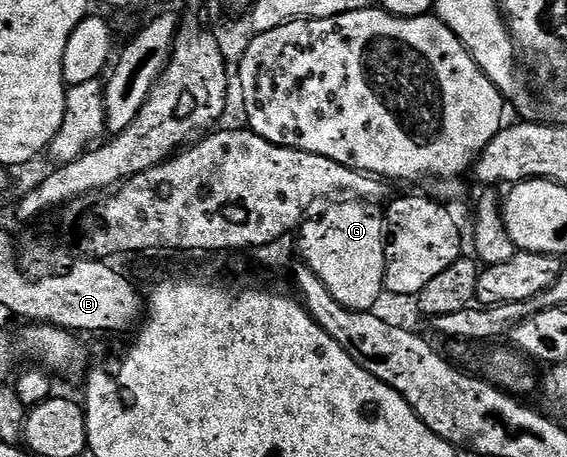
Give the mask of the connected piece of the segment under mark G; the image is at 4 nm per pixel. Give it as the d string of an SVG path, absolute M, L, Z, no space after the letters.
M339 202L331 205L336 207L328 206L328 211L320 219L308 218L298 228L299 251L303 254L300 256L302 262L313 269L317 277L321 277L329 293L341 305L345 305L350 311L371 311L379 294L384 294L385 291L385 219L380 212L378 215L371 208L374 206L370 202Z

